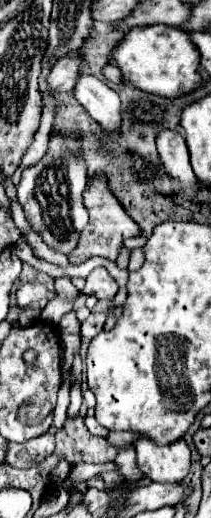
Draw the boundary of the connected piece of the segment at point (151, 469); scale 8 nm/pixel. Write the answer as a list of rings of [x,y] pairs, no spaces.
[[[137,439],[137,467],[143,475],[157,483],[179,483],[189,473],[191,453],[185,439],[169,443],[169,447],[157,447],[153,439]]]

